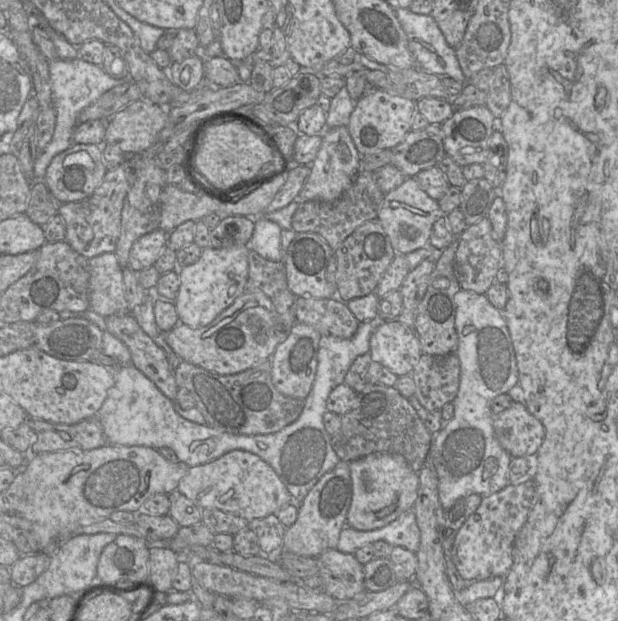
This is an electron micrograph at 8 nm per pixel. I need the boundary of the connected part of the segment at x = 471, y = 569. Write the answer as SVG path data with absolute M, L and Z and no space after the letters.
M534 480L518 485L509 484L502 490L483 497L480 506L457 532L452 548L453 563L463 579L477 582L507 576L514 561L513 549L516 537L526 523L535 503Z

